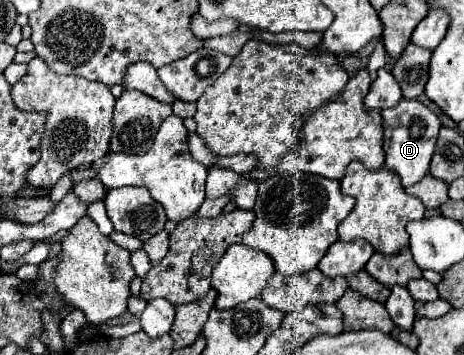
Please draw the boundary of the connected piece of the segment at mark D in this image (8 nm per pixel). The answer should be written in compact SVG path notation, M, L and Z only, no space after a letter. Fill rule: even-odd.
M403 98L395 108L383 110L381 116L383 116L383 130L385 130L383 134L385 166L395 174L399 174L401 184L405 188L413 186L429 172L429 162L433 156L435 140L439 136L441 120L431 108L427 108L419 100L409 100L409 98Z

